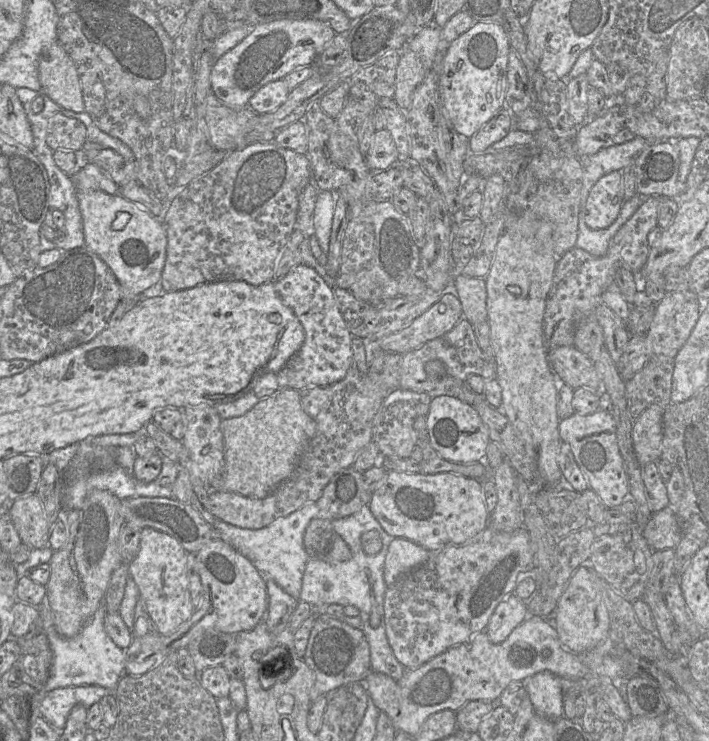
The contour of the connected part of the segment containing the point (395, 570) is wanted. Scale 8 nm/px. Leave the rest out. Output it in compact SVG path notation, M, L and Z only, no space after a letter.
M395 537L387 550L384 564L384 580L387 586L397 582L402 576L423 565L430 557L430 551L418 544Z

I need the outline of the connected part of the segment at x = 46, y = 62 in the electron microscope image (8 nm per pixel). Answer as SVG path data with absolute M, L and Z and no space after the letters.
M56 41L42 53L39 62L41 91L59 106L76 113L85 112L76 67Z

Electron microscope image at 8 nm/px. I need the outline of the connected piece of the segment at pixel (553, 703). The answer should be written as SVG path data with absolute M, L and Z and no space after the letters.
M549 671L525 680L527 696L538 714L556 721L563 716L563 679Z

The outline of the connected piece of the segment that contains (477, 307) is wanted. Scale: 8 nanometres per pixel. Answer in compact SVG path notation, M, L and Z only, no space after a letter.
M462 274L453 278L462 313L471 325L487 321L486 284L484 279Z

